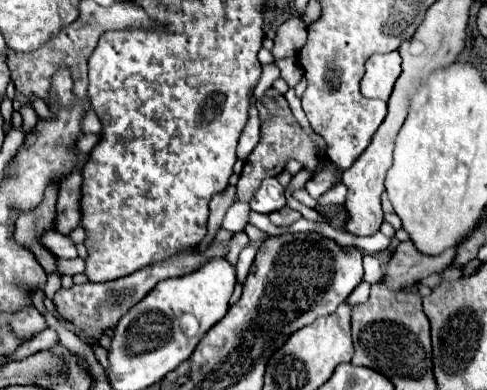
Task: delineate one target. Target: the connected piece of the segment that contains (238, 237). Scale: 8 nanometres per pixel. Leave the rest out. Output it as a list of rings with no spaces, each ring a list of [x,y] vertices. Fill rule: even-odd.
[[[237,232],[237,234],[233,234],[233,238],[231,238],[231,242],[229,242],[229,254],[227,254],[225,258],[227,258],[231,264],[237,264],[239,252],[241,252],[247,244],[249,244],[249,238],[247,238],[245,232]]]

